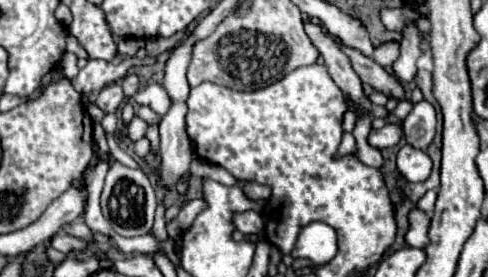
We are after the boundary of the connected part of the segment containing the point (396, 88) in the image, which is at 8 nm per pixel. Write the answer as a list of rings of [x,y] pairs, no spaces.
[[[333,36],[333,40],[339,44],[339,48],[343,50],[343,54],[347,54],[355,74],[361,78],[363,84],[373,86],[377,92],[383,94],[393,94],[397,100],[403,98],[403,86],[399,84],[399,80],[395,80],[385,68],[381,68],[373,58],[361,54],[357,48],[349,48],[347,44],[343,44],[337,36]]]

